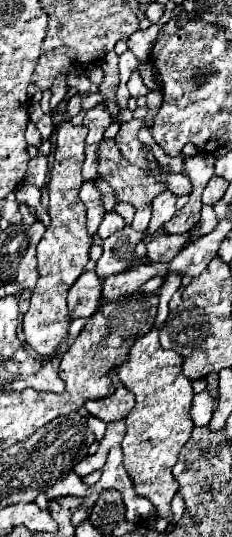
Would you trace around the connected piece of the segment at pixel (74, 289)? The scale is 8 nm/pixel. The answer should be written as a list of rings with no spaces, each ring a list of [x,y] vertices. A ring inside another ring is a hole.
[[[95,270],[83,272],[69,290],[69,318],[89,318],[97,310],[97,302],[101,296],[101,280],[97,278]]]

